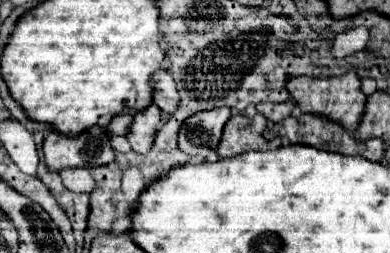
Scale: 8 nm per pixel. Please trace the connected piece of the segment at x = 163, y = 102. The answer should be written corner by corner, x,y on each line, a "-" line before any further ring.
161,70
161,72
155,72
153,76
153,102
167,114
173,114
177,108
179,108
179,90
175,86
175,80
173,80
173,74
167,72
167,70

